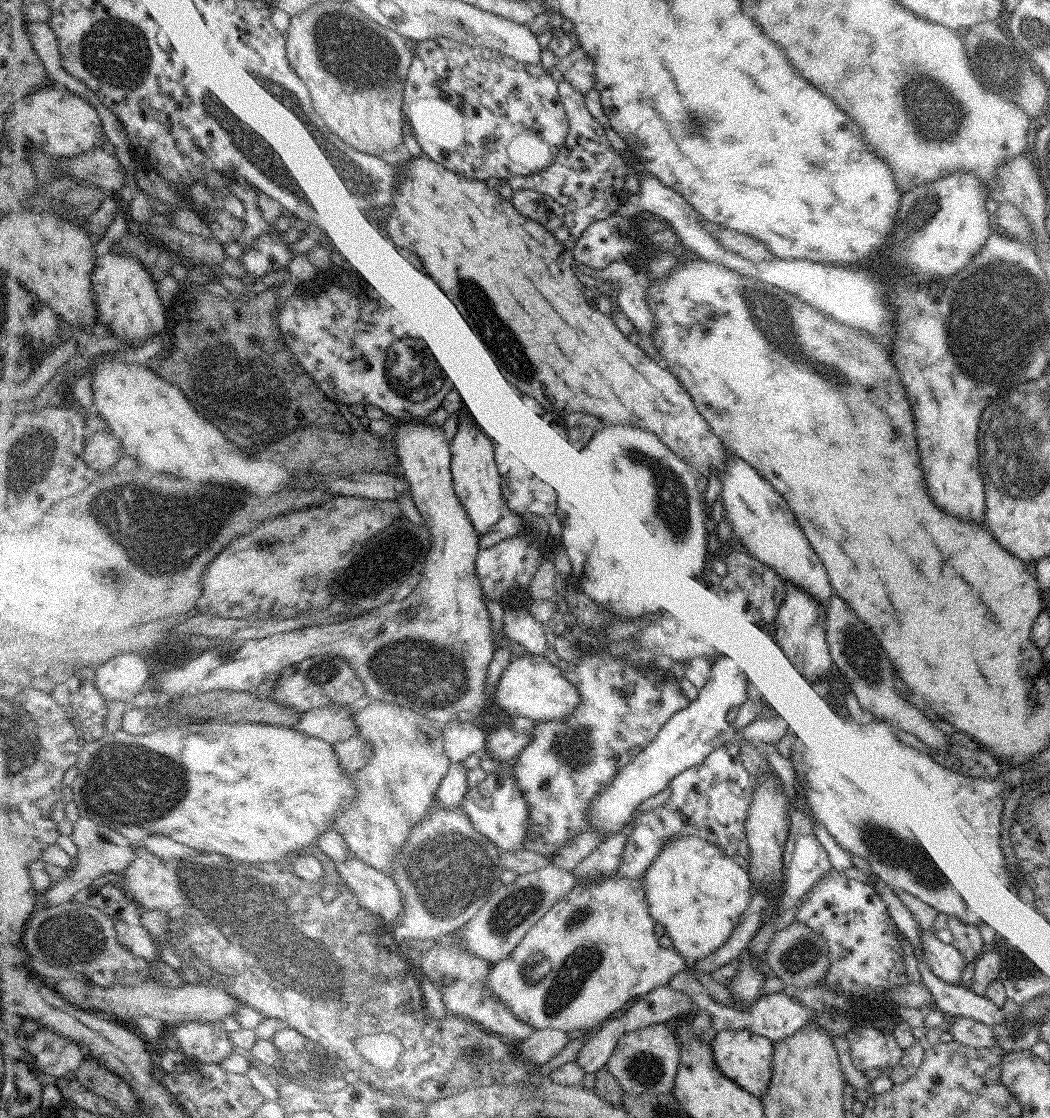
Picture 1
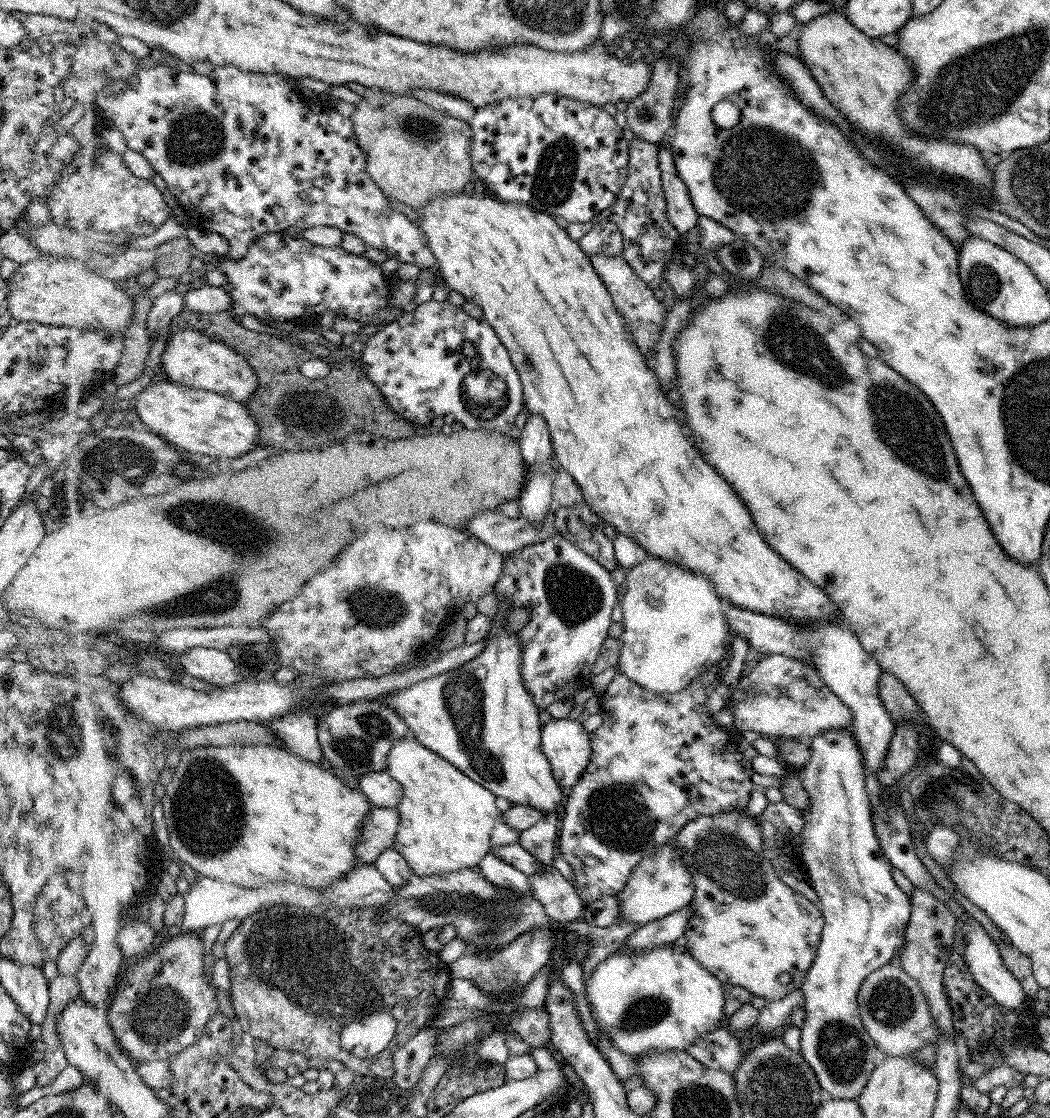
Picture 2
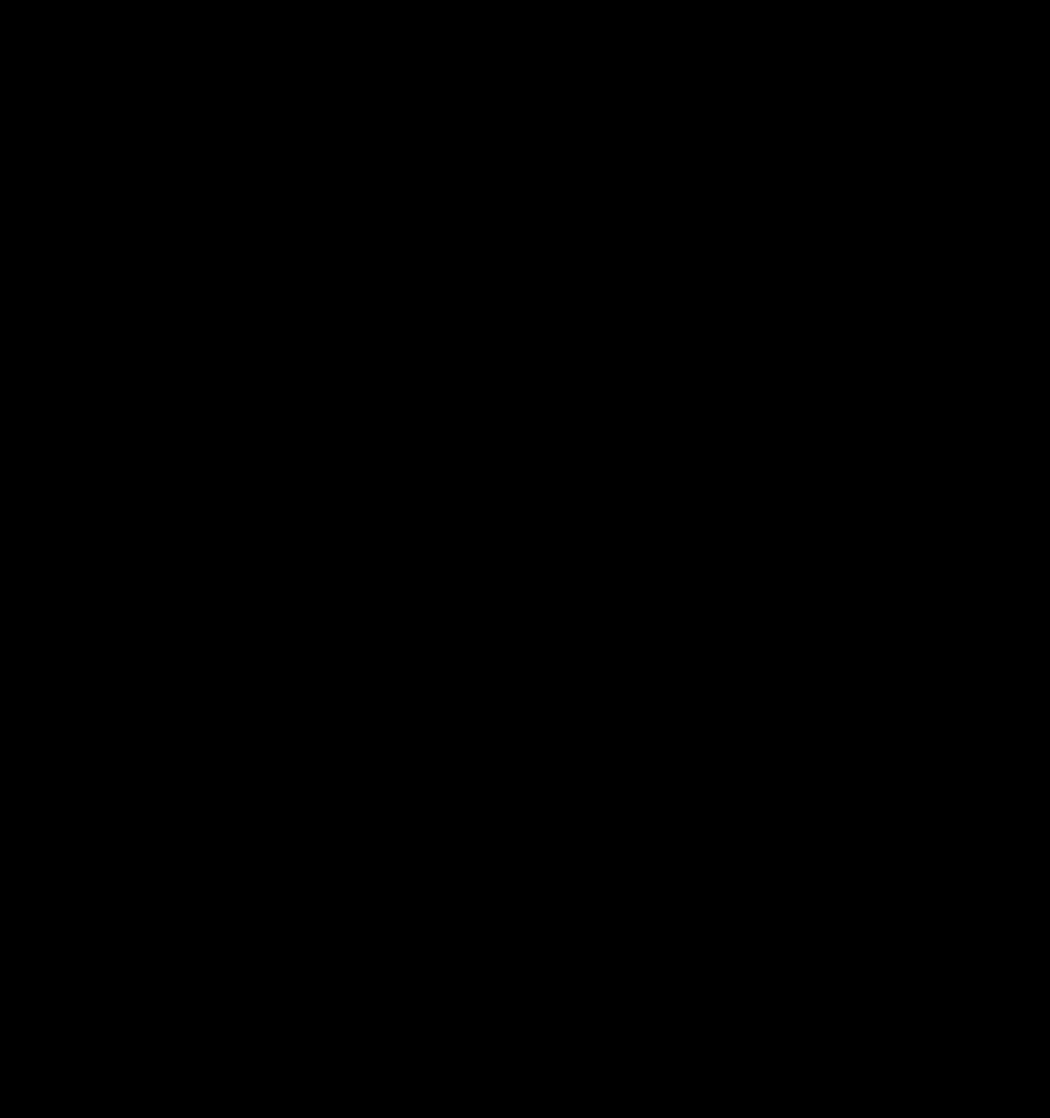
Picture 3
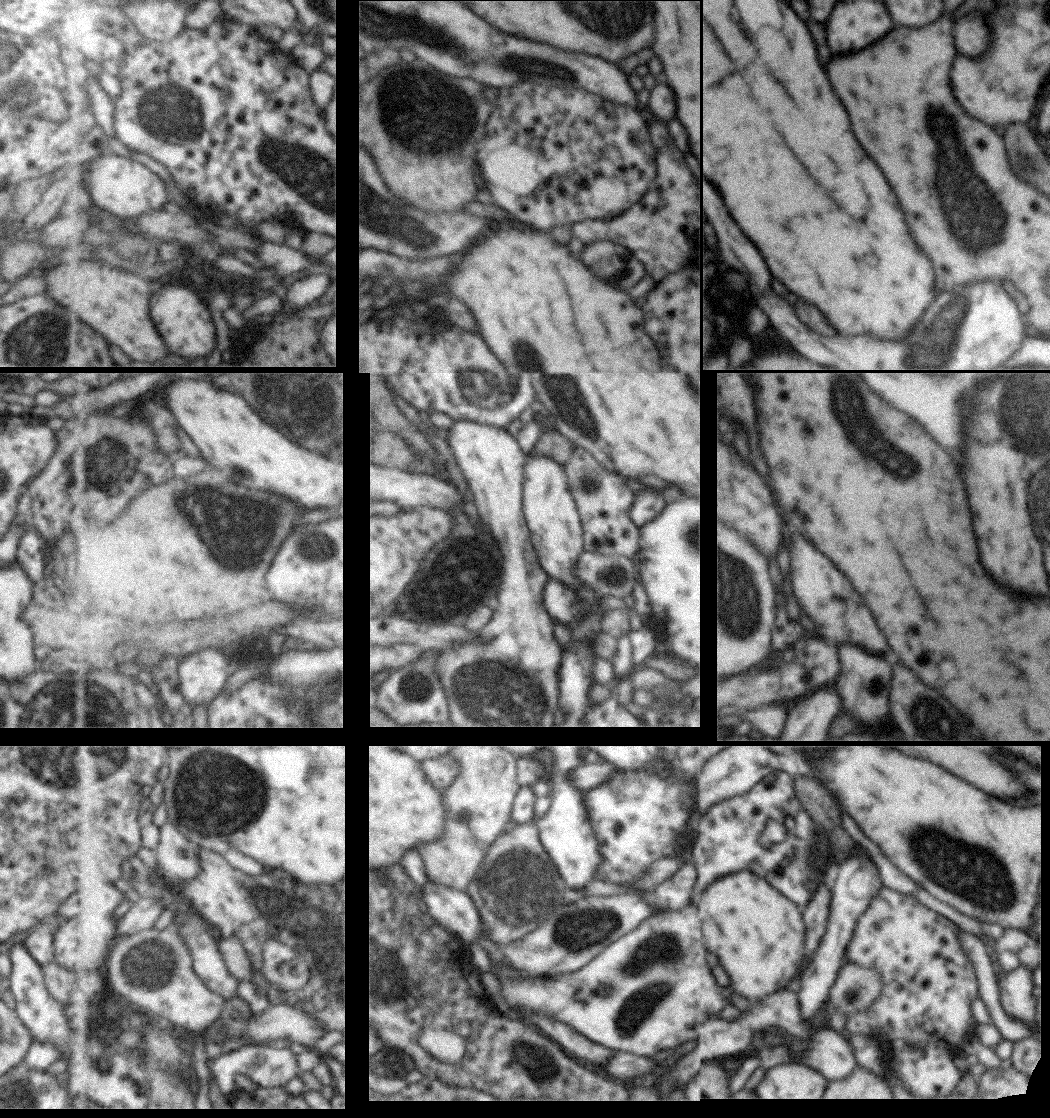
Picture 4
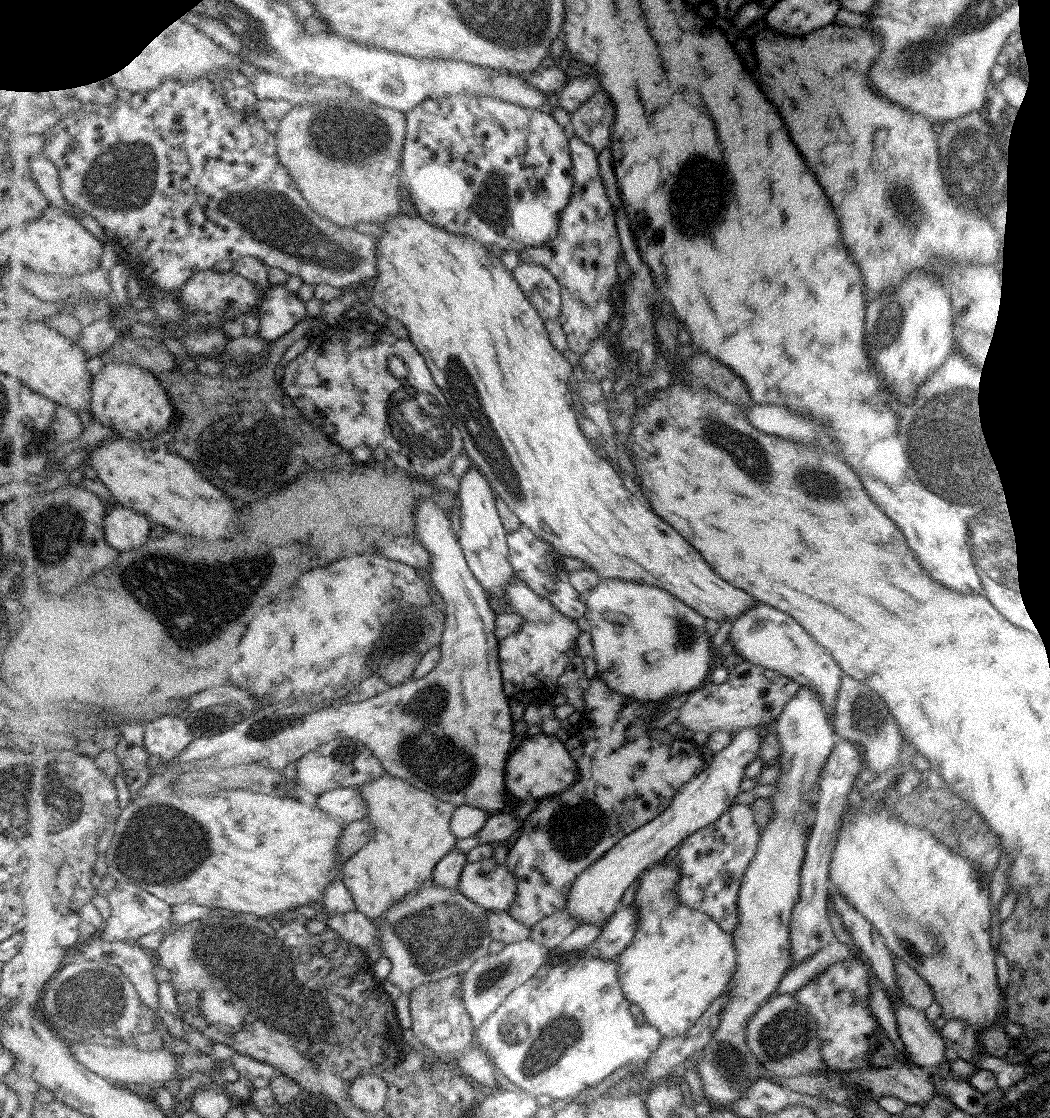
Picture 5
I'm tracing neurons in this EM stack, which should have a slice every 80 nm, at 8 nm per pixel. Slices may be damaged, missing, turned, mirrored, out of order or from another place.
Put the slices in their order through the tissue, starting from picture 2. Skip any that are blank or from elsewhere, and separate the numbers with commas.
2, 5, 1, 4

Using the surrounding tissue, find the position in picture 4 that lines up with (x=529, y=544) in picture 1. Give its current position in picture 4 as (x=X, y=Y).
(x=611, y=586)

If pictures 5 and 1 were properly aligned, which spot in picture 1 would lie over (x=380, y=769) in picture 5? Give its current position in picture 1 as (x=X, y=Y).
(x=358, y=688)

